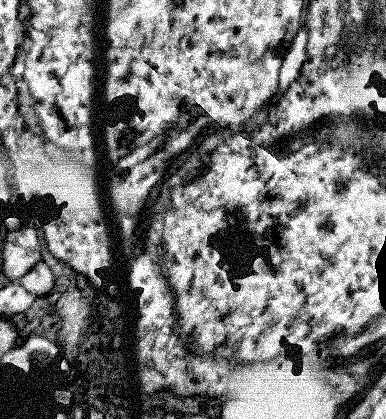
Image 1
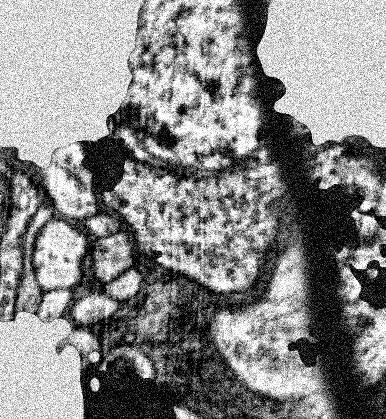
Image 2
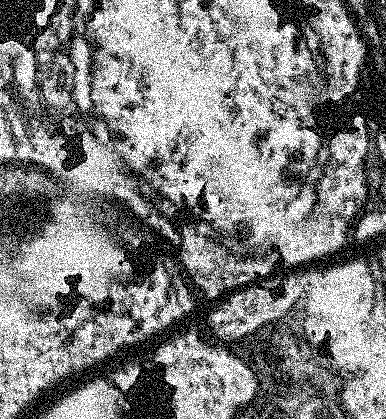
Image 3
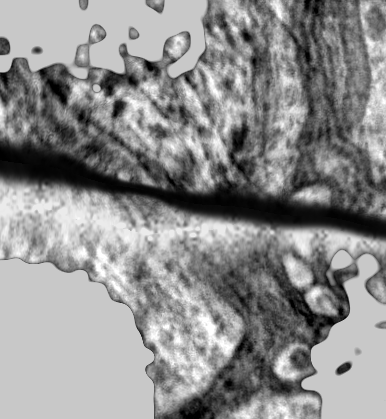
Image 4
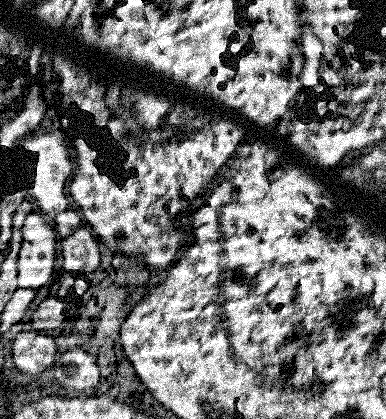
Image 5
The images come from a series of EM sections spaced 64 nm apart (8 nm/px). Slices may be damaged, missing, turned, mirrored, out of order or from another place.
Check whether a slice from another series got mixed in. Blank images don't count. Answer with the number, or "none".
none

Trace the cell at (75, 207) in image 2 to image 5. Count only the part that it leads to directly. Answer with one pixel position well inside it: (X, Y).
(45, 166)

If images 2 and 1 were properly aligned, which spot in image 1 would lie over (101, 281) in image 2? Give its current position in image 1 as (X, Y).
(18, 272)

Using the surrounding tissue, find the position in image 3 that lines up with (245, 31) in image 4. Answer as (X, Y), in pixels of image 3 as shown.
(298, 76)

